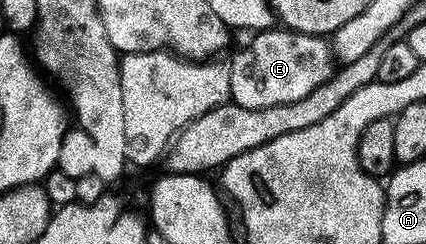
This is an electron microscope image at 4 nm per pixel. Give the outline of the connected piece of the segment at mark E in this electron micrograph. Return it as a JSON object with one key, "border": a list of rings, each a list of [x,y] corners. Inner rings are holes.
{"border":[[[271,28],[255,33],[254,38],[234,59],[229,59],[230,98],[244,108],[272,108],[272,104],[292,104],[304,100],[308,92],[316,92],[336,71],[336,59],[331,43],[325,37],[299,34],[287,28]]]}

